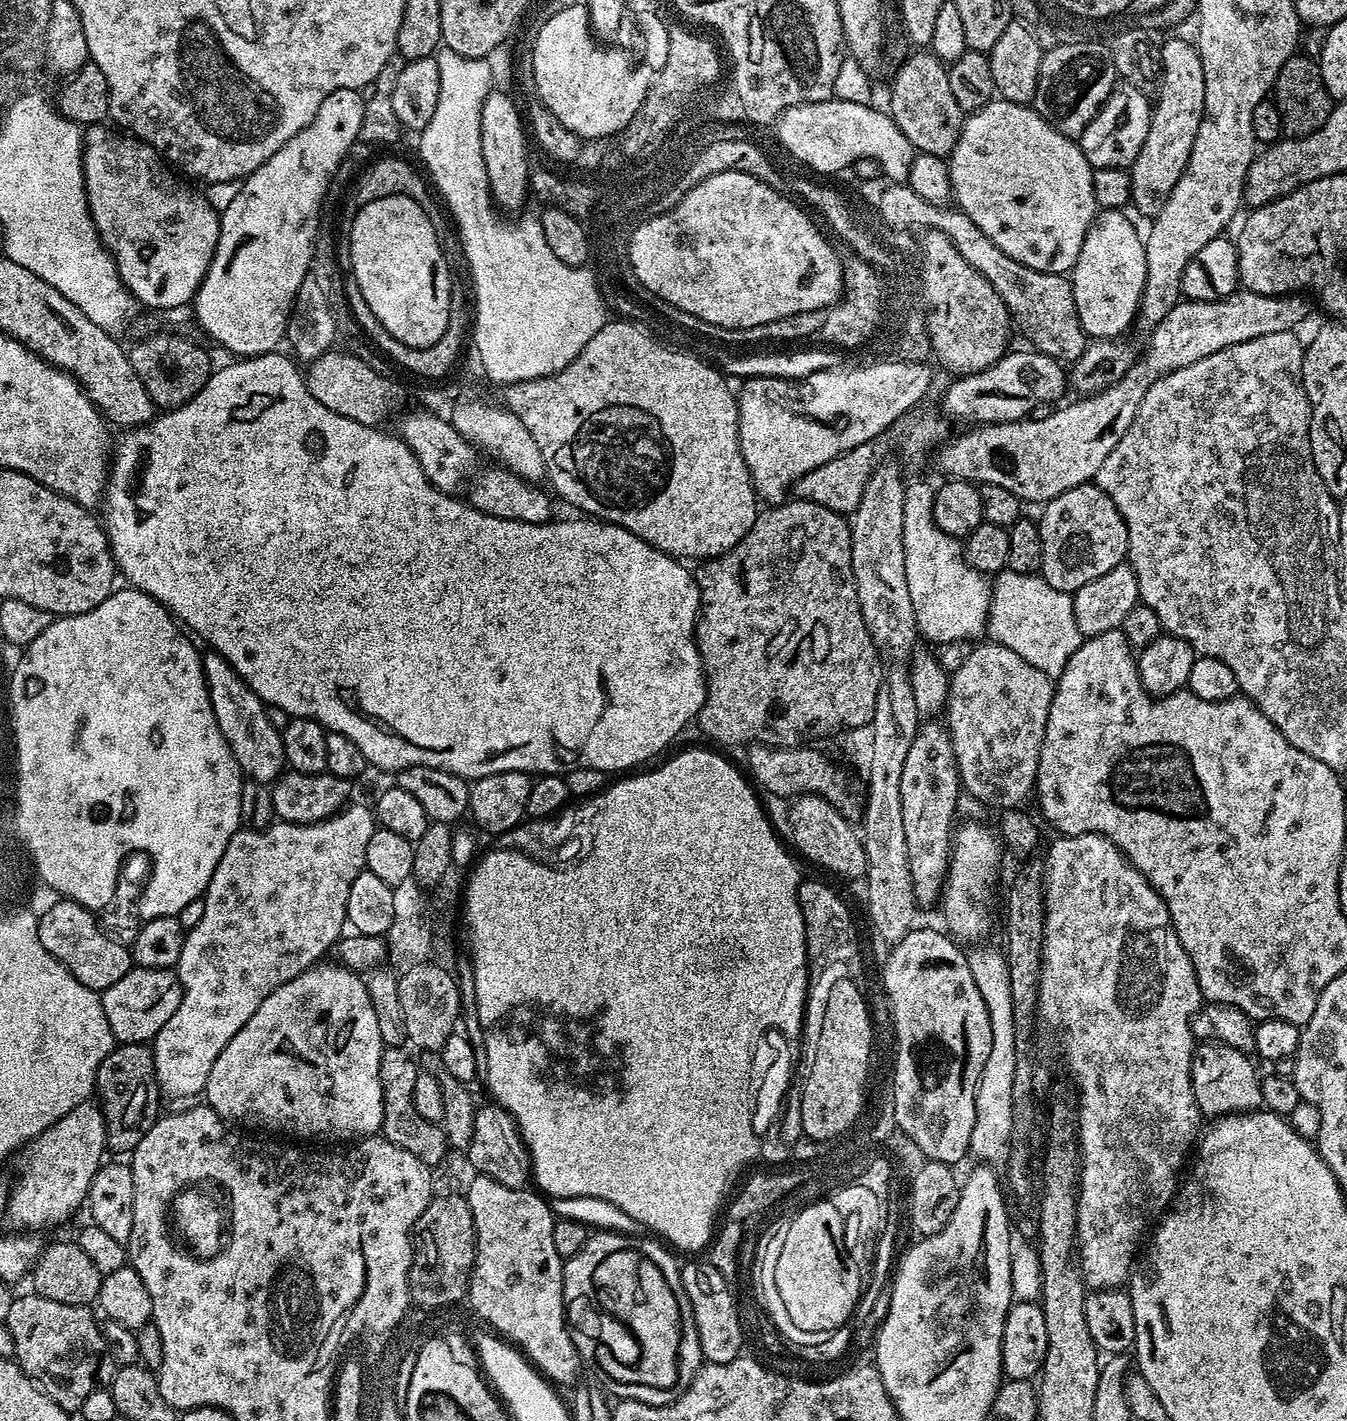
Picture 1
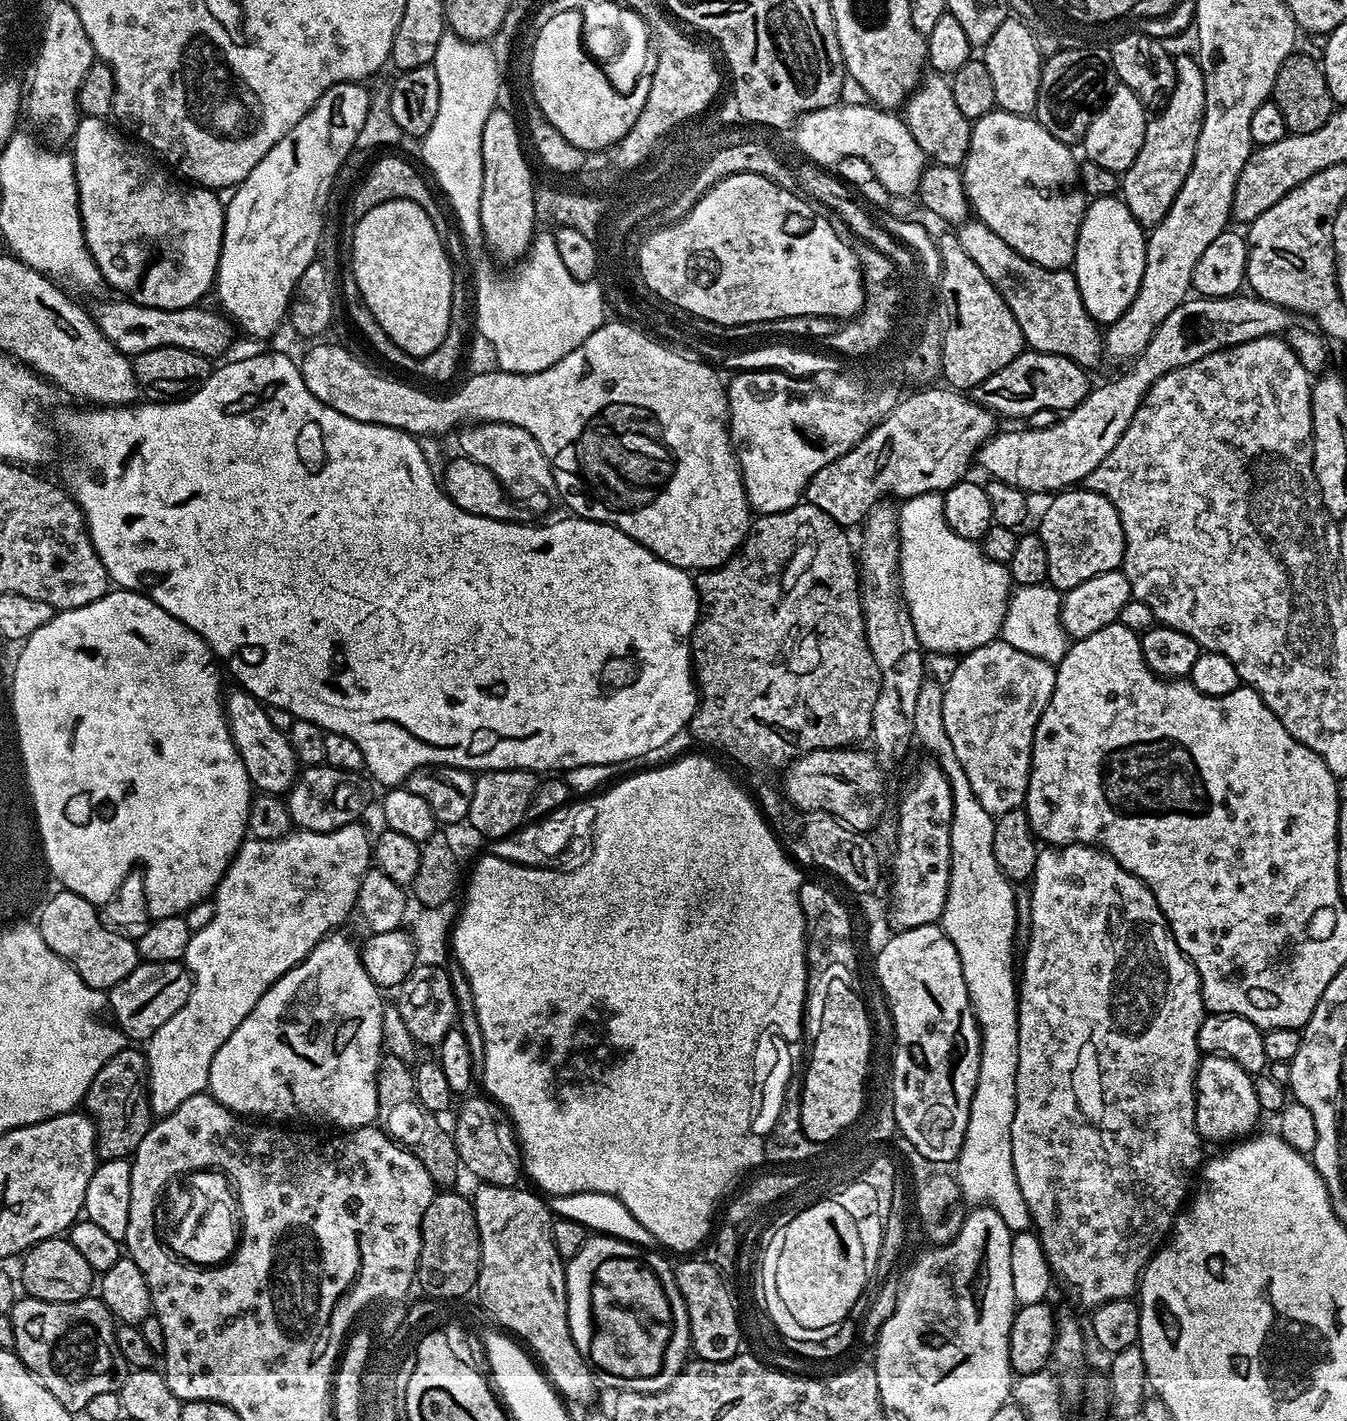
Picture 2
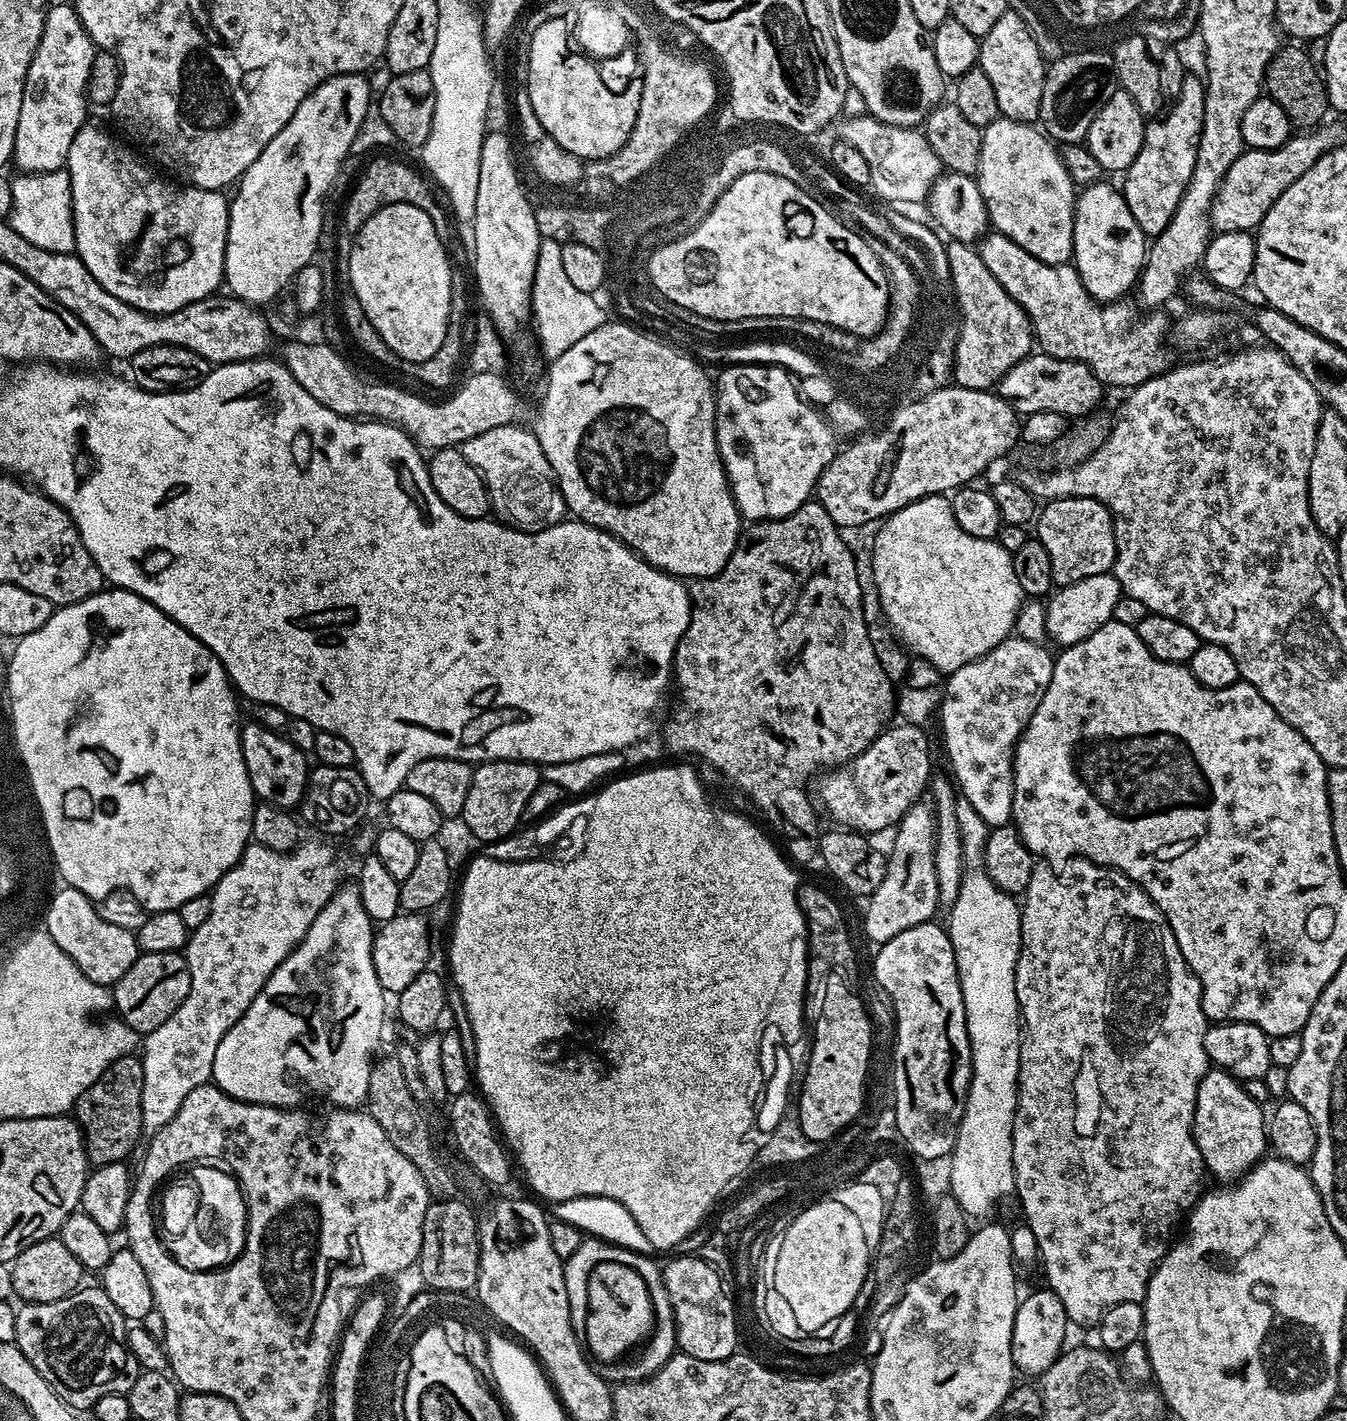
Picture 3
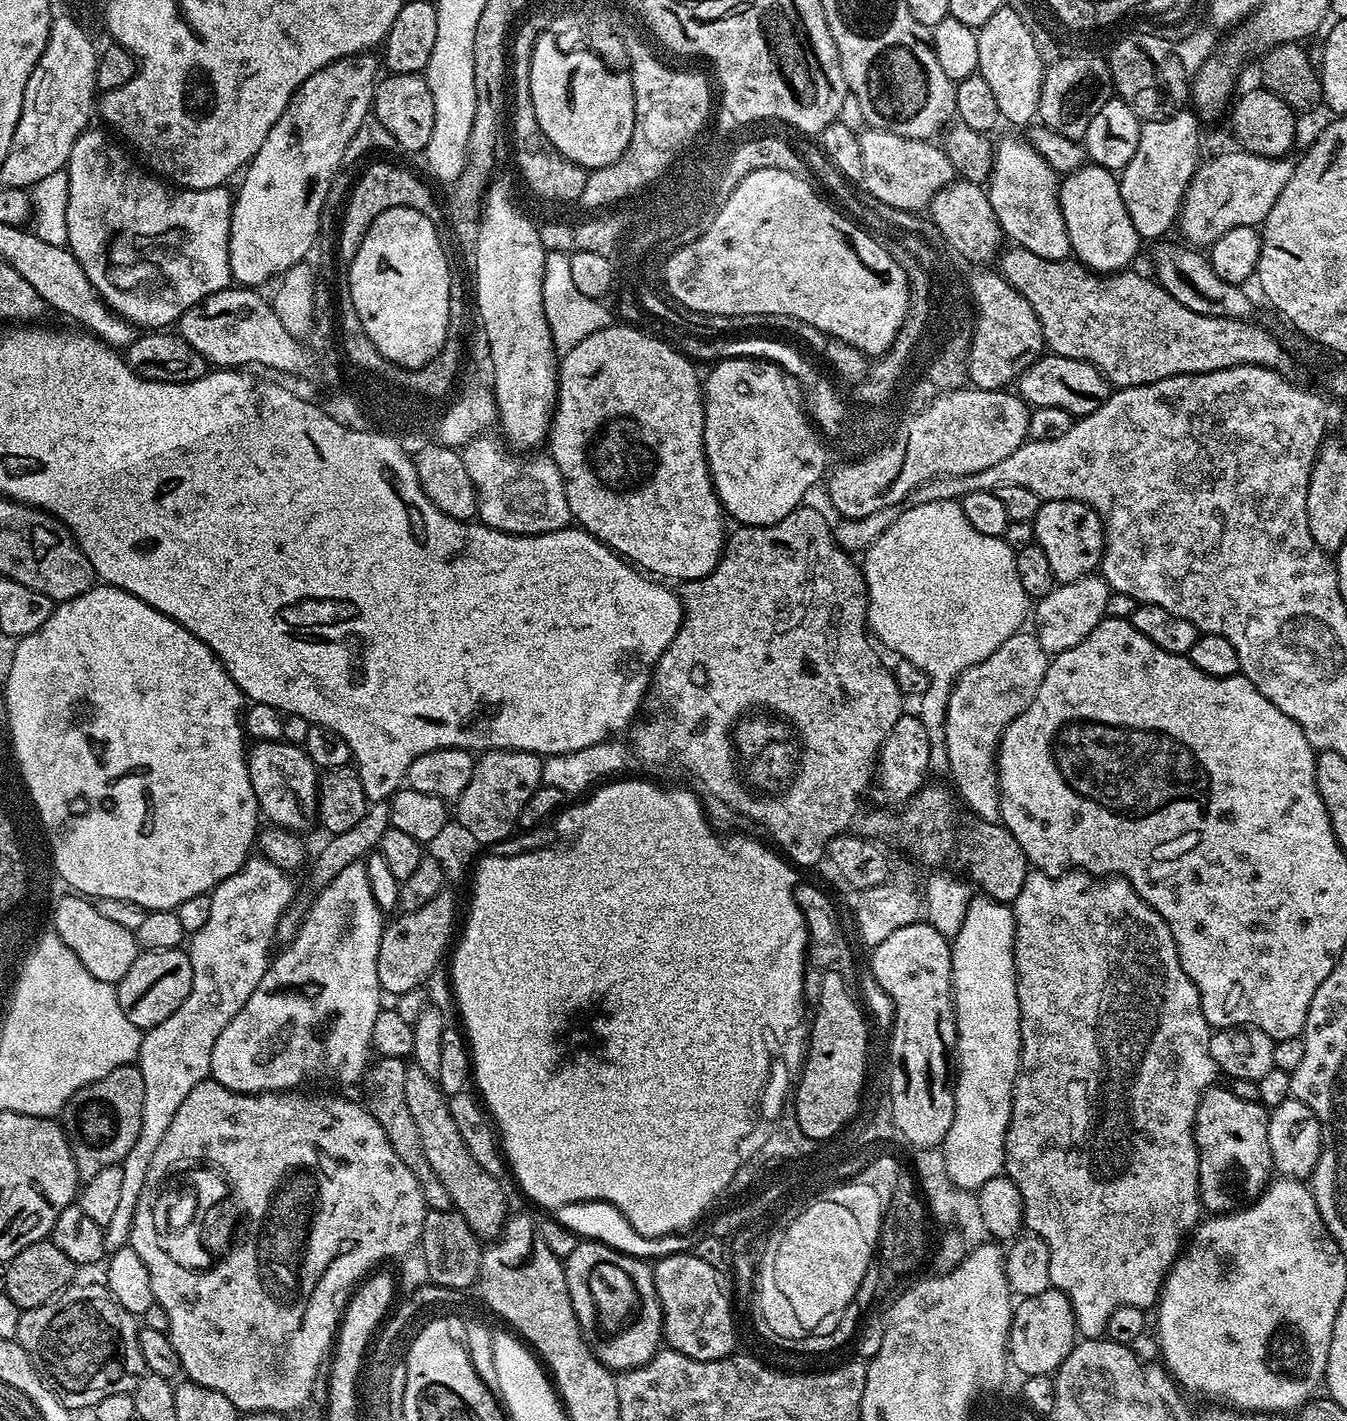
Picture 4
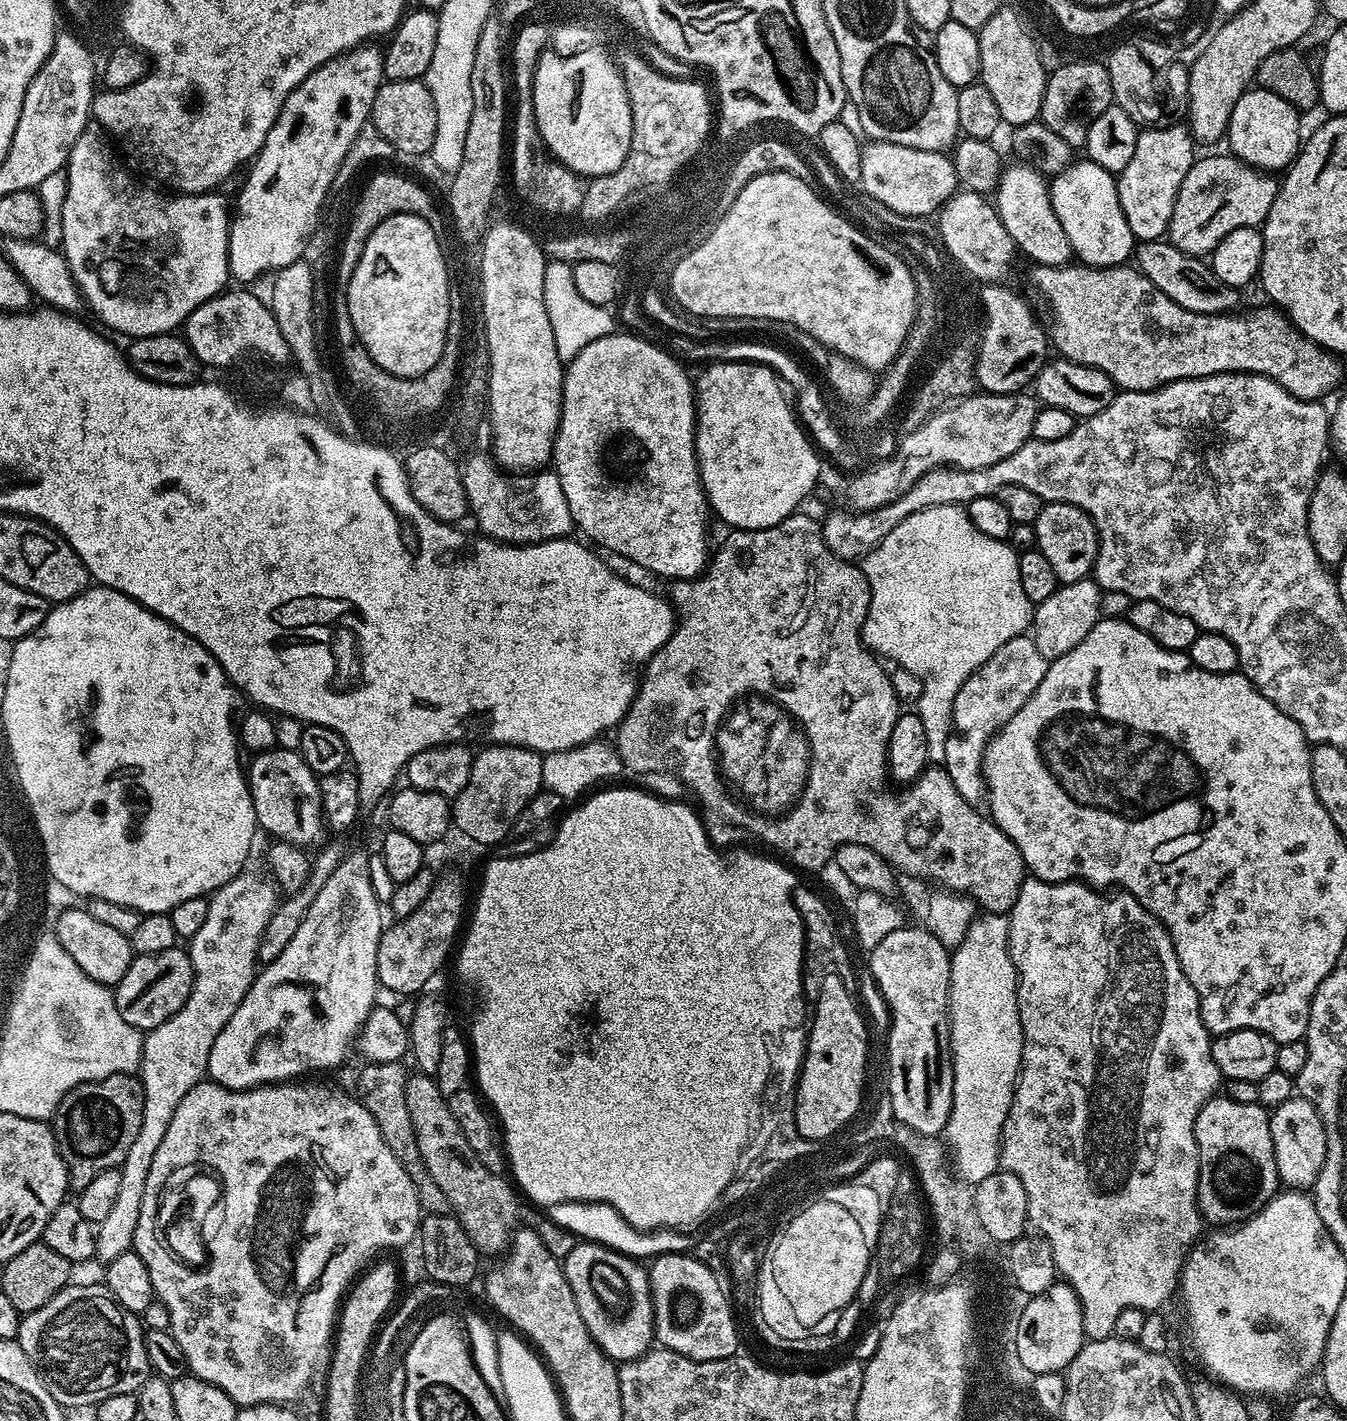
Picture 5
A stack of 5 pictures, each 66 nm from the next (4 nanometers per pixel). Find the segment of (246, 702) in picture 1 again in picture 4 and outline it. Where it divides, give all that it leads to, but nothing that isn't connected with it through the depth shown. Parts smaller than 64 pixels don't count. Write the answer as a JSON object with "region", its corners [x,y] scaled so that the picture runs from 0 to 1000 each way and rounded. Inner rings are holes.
{"region":[[[190,522],[186,524],[183,534],[186,550],[189,553],[195,576],[200,581],[212,583],[220,587],[225,586],[225,583],[231,577],[232,579],[236,571],[236,541],[232,538],[225,526],[212,522]]]}

